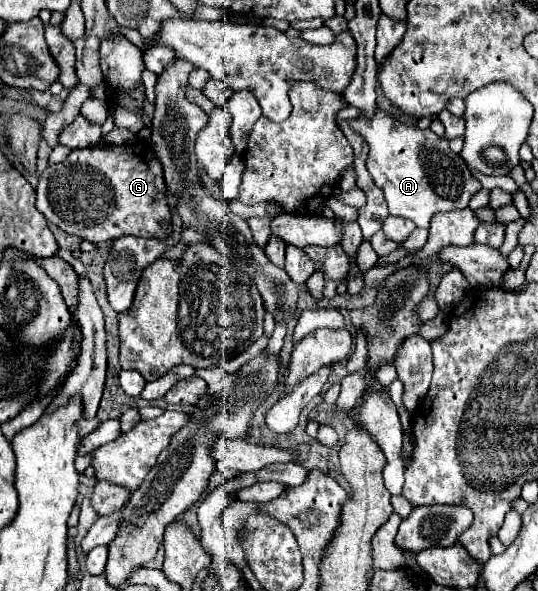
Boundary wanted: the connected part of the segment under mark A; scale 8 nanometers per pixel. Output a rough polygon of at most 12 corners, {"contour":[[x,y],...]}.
{"contour":[[379,109],[353,129],[391,215],[427,229],[481,189],[429,129]]}

